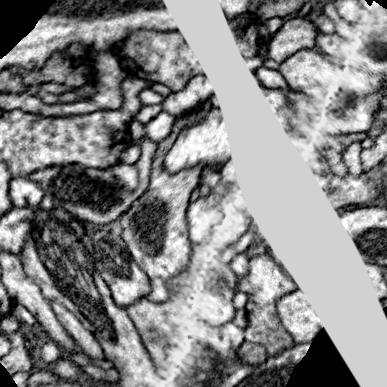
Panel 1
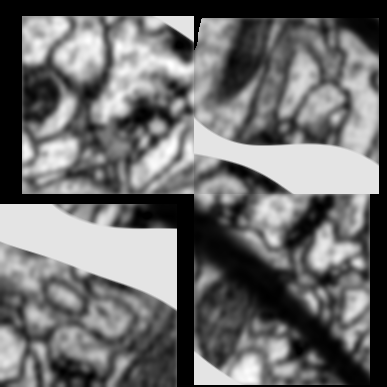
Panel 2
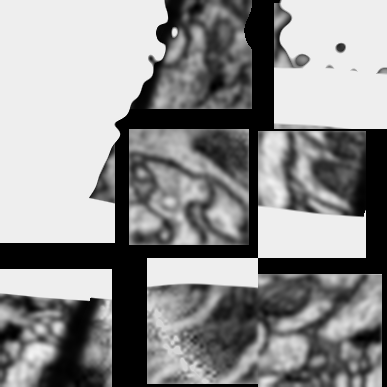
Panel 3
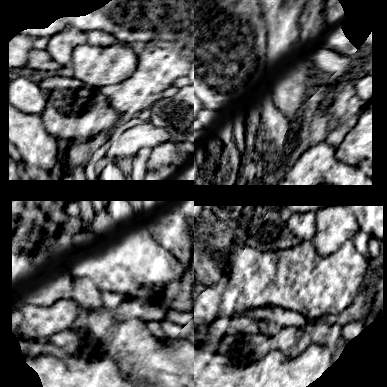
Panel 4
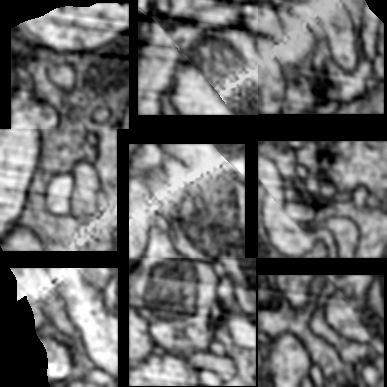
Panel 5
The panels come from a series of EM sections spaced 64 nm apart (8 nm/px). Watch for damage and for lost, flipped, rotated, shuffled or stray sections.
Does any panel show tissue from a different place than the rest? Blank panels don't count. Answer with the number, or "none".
none

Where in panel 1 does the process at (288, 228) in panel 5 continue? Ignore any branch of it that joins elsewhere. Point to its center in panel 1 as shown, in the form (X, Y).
(214, 138)

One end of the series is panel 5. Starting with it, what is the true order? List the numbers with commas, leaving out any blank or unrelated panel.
5, 2, 3, 1, 4

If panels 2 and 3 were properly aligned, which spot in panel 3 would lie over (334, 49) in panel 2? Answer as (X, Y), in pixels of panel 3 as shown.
(147, 177)

